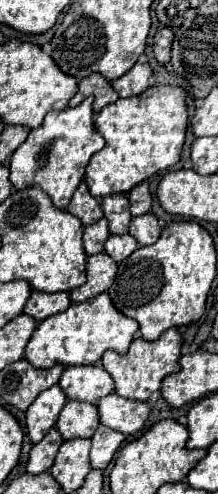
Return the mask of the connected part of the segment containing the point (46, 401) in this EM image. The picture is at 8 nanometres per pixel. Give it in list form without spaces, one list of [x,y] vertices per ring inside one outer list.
[[[54,384],[46,392],[40,392],[38,398],[30,404],[26,410],[26,430],[34,444],[40,442],[44,434],[56,424],[58,414],[66,402],[66,394],[62,388],[58,388],[58,384]]]

